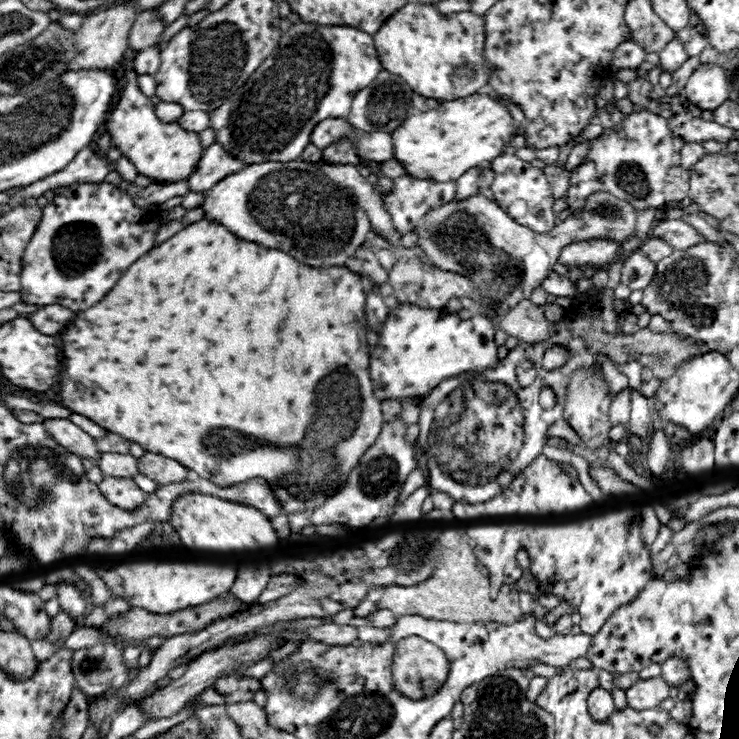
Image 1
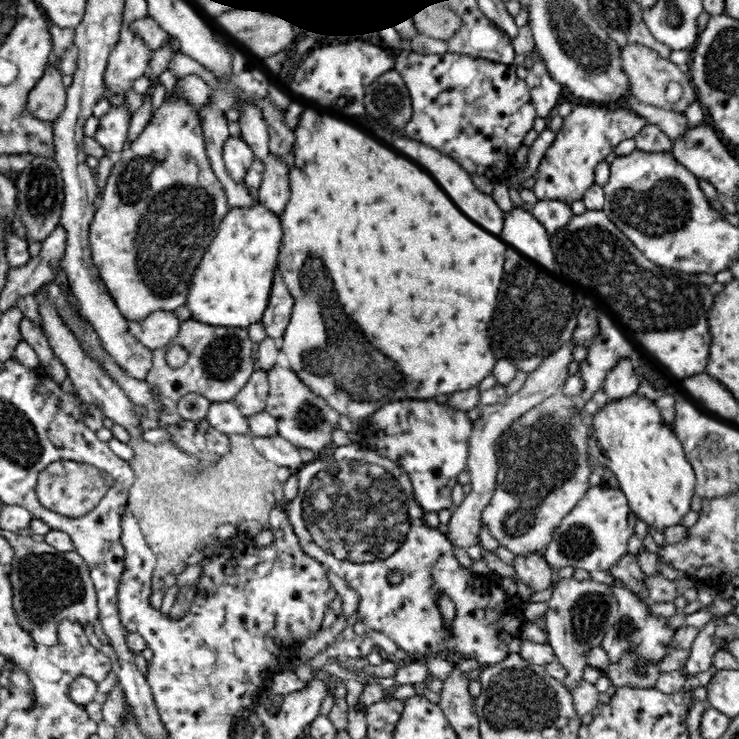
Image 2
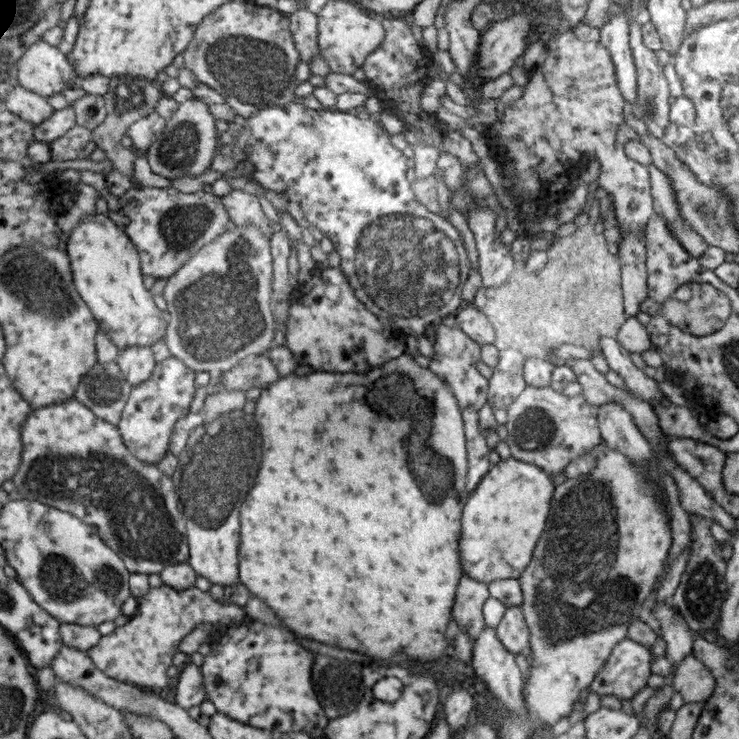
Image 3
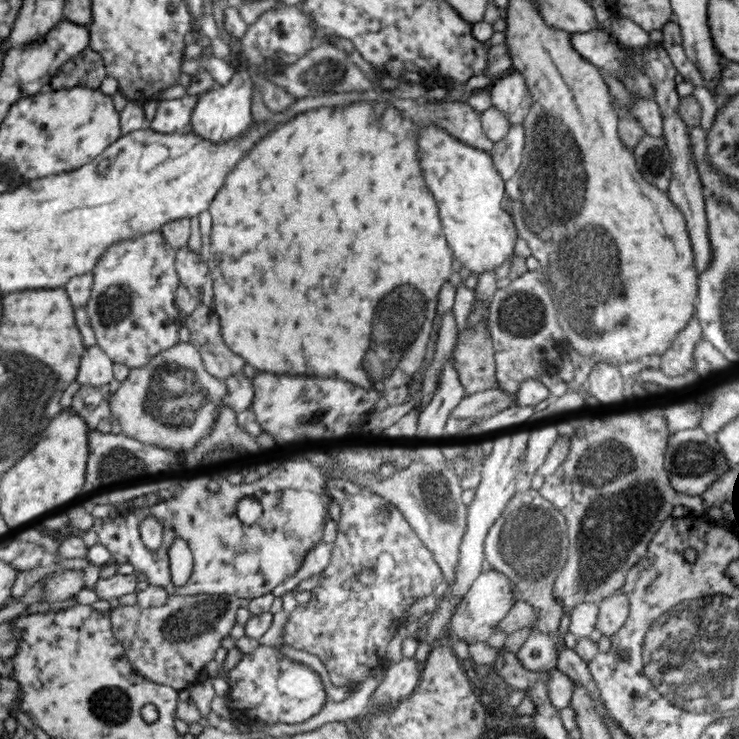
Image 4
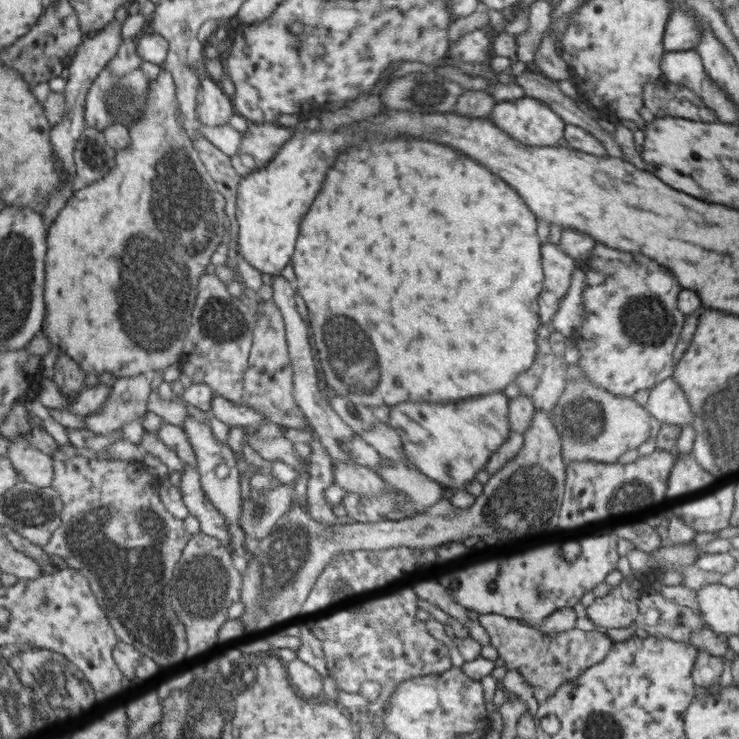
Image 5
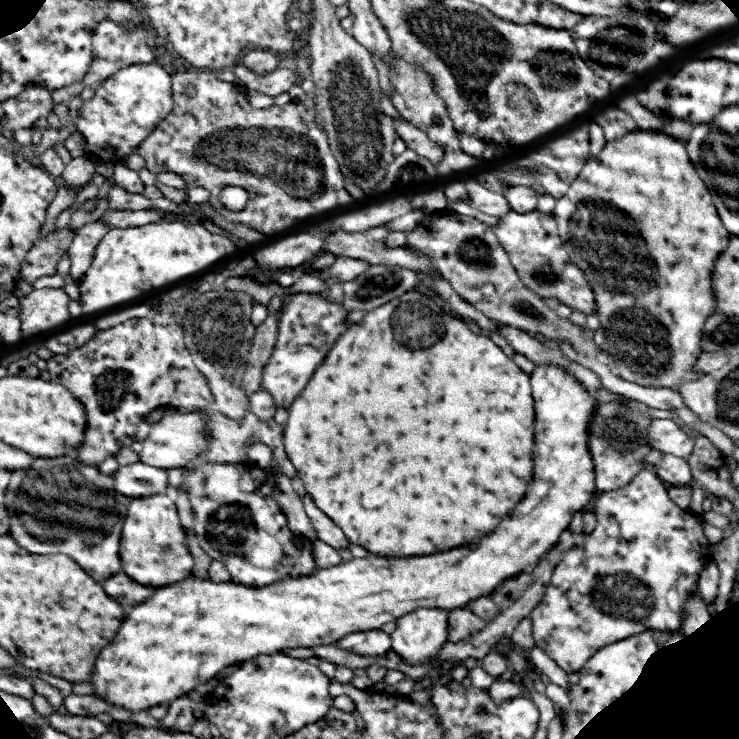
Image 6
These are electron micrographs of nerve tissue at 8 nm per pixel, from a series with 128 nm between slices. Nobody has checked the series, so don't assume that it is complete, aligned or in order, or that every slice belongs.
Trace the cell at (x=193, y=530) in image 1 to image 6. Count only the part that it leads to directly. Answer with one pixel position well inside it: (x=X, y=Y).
(x=186, y=633)

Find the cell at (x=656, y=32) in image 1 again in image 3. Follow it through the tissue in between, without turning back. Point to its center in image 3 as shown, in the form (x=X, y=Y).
(x=5, y=136)

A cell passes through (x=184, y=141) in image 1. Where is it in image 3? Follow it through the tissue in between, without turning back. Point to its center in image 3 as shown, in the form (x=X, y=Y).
(x=138, y=653)

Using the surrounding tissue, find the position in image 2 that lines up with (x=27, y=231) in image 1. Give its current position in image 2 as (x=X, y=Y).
(x=485, y=55)

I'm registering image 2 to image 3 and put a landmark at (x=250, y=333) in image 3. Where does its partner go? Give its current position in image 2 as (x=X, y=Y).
(x=510, y=433)

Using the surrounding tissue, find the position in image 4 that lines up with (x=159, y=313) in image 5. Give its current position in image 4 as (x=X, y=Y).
(x=586, y=309)

